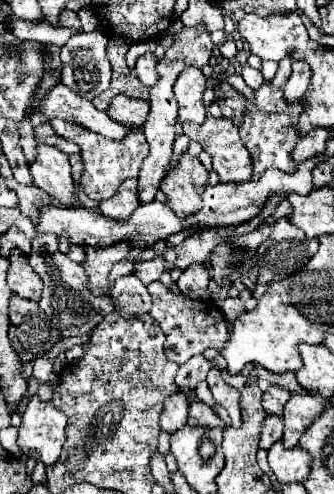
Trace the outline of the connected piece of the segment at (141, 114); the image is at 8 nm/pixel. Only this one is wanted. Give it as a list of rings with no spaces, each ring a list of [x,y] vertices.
[[[118,95],[112,101],[112,105],[108,107],[108,115],[112,115],[112,119],[118,119],[120,123],[138,123],[138,125],[142,125],[146,121],[148,109],[150,109],[148,101]]]

